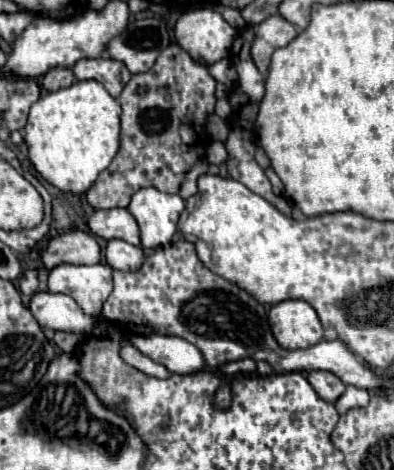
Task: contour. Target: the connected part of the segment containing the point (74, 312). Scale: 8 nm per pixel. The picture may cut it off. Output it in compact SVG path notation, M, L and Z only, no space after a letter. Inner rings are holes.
M34 293L30 299L30 311L42 329L52 331L72 331L72 333L90 333L96 321L104 317L88 317L68 295L54 293Z

